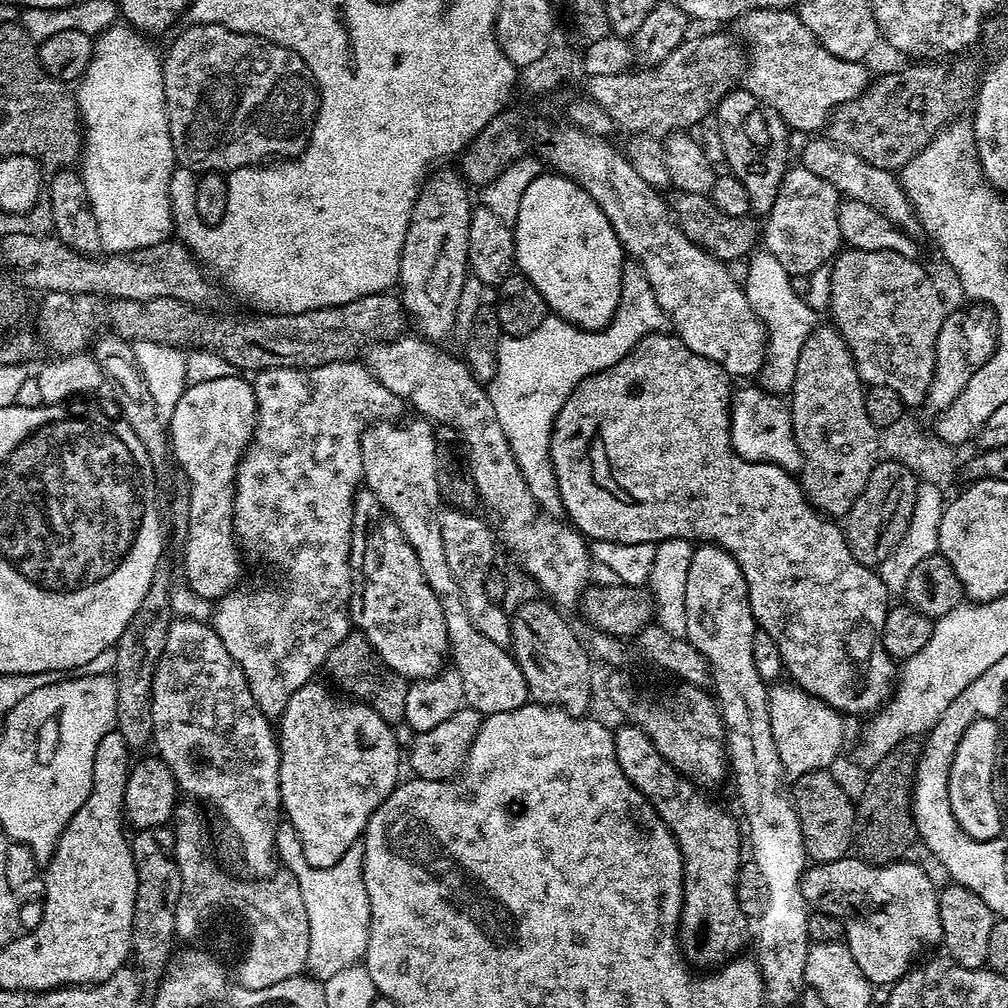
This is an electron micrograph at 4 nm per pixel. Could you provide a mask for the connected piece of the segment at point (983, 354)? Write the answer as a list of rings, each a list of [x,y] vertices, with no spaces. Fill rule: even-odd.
[[[972,306],[969,312],[952,312],[945,315],[942,322],[942,330],[938,330],[938,342],[936,343],[936,357],[932,363],[932,381],[928,391],[927,407],[933,408],[933,413],[944,411],[954,398],[966,387],[966,382],[976,373],[976,369],[992,357],[994,347],[994,328],[991,323],[984,321],[985,309],[980,306]]]

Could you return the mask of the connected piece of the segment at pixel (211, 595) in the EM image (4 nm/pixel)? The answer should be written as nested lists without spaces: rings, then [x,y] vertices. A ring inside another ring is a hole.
[[[240,374],[187,385],[166,424],[171,455],[188,479],[188,537],[182,546],[183,579],[191,592],[213,602],[241,583],[242,553],[236,543],[232,514],[236,471],[256,429],[256,395],[252,386],[253,381]]]

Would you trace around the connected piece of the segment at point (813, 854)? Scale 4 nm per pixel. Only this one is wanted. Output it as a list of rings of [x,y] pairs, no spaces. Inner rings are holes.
[[[817,770],[795,777],[791,790],[798,822],[802,826],[805,857],[809,861],[825,864],[849,855],[856,830],[856,806],[853,797],[844,793],[843,786],[828,770]]]

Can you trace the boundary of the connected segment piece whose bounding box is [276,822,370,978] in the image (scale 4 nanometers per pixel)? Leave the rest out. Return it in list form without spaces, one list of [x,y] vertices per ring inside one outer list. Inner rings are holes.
[[[284,822],[276,832],[276,851],[283,867],[295,876],[302,890],[302,902],[306,902],[306,918],[310,922],[307,971],[320,978],[361,963],[370,934],[370,898],[366,898],[363,843],[352,844],[334,866],[315,868],[306,862],[294,826]]]

